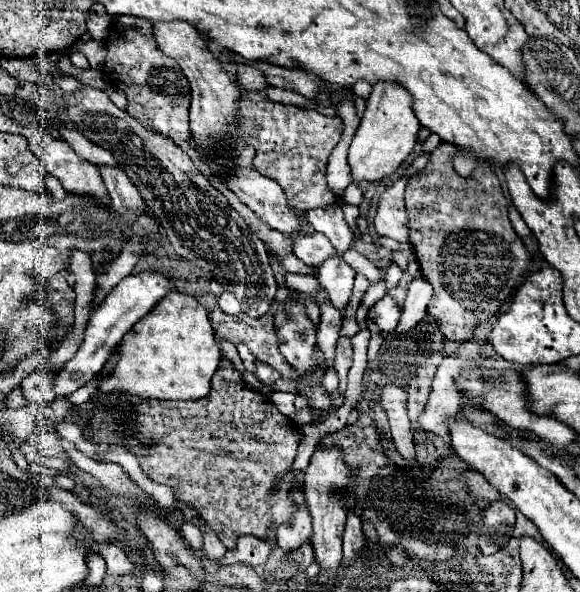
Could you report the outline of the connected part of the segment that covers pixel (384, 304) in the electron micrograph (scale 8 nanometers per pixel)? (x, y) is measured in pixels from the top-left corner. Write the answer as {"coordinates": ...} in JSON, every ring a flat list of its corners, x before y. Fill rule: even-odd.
{"coordinates":[[385,294,371,310,369,310,369,318,373,318,373,322,383,330,383,332,391,332,395,330,395,326,401,320,401,308,395,302,393,296]]}

